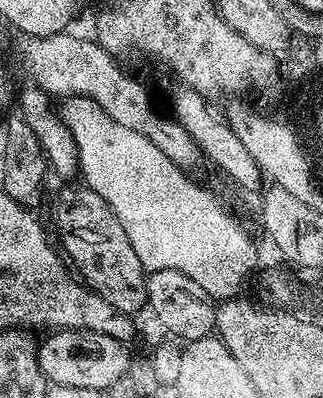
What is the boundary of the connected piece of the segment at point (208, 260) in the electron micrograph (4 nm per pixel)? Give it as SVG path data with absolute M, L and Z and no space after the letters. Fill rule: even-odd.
M71 95L59 107L61 119L74 134L80 161L79 175L84 186L91 188L99 197L111 205L119 225L127 232L127 241L135 249L139 261L152 273L159 269L175 269L187 273L191 281L203 285L203 289L214 300L224 301L242 294L245 278L256 272L257 247L245 236L245 231L233 220L233 215L212 195L197 183L188 179L186 172L173 163L171 157L157 149L144 135L119 125L95 101L82 95Z

